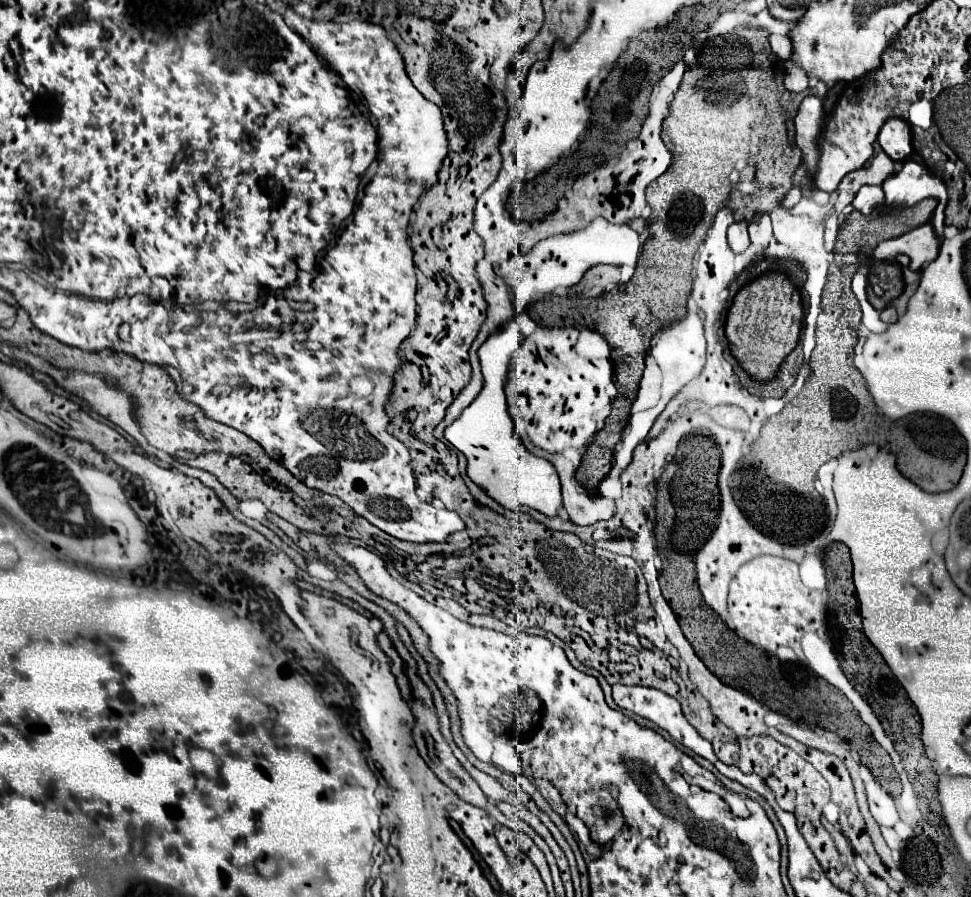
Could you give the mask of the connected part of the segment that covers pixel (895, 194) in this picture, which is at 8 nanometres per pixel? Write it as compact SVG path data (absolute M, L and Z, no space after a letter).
M906 162L900 172L890 176L882 184L888 206L914 206L924 198L936 198L938 208L946 206L946 184L942 184L940 174L930 174L924 166L916 162Z

